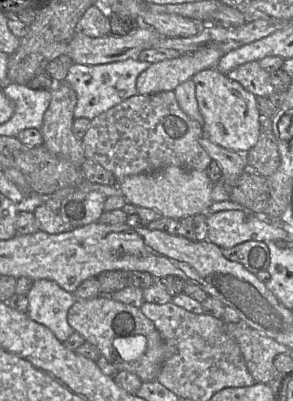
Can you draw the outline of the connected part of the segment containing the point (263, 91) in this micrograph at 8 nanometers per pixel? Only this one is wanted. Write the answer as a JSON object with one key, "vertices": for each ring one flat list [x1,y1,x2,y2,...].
{"vertices":[[258,61,244,63,225,75,229,79,239,82,245,90,255,96,266,97,275,92,270,73,260,67]]}

